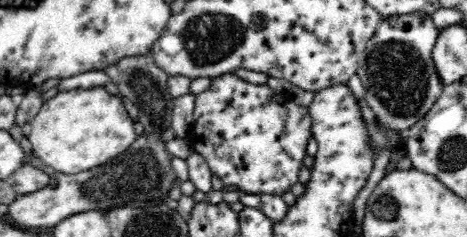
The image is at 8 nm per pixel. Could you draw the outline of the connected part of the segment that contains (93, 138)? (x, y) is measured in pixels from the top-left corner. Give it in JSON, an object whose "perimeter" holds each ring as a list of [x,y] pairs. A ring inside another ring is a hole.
{"perimeter":[[[97,86],[88,90],[58,92],[55,98],[44,102],[30,123],[28,139],[34,153],[45,165],[62,174],[77,174],[105,164],[129,146],[133,147],[131,142],[137,141],[138,135],[122,98],[111,96],[103,88]]]}

